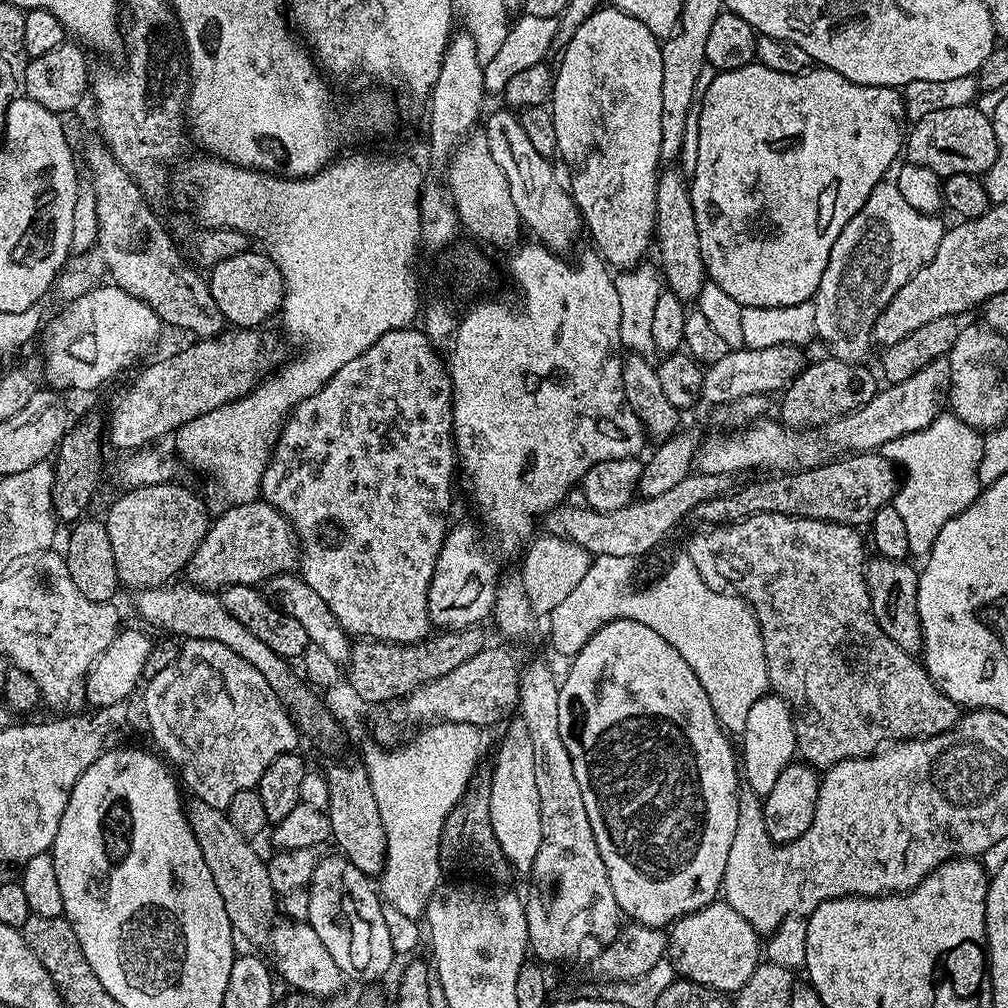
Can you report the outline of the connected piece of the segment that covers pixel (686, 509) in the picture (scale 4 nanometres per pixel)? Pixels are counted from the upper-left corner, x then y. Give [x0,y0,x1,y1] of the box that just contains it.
[546,470,733,558]

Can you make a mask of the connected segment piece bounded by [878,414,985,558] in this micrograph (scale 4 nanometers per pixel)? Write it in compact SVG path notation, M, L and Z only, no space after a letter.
M941 414L934 418L934 422L930 422L930 426L902 438L894 438L878 449L880 455L902 469L902 479L896 489L894 503L898 515L902 517L902 523L906 526L906 539L910 542L909 553L913 557L927 558L934 546L934 538L942 534L942 526L946 526L950 518L962 514L962 510L966 510L966 506L973 504L980 496L982 485L979 480L979 462L982 461L984 439L977 429L958 417Z

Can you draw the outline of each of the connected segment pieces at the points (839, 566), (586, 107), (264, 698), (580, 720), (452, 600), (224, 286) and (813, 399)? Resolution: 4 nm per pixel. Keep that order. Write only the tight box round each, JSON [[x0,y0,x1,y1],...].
[[686,512,962,770],[550,6,662,270],[143,639,302,810],[558,620,742,929],[428,524,496,630],[206,250,284,329],[779,358,878,430]]

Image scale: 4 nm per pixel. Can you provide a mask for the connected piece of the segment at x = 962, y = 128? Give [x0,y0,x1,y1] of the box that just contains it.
[906,106,998,178]

